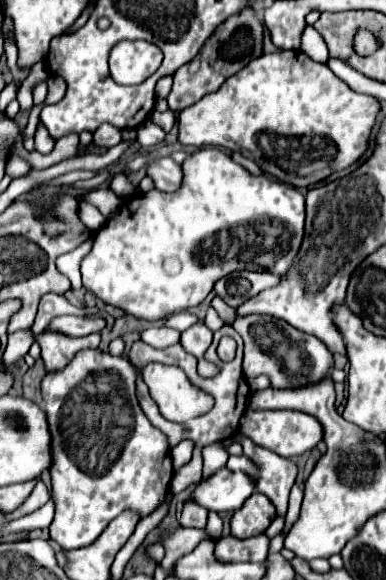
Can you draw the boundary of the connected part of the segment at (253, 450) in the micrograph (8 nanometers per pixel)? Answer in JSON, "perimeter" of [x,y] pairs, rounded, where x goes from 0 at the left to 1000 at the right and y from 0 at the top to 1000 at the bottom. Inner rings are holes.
{"perimeter":[[[609,747],[604,760],[619,760],[630,767],[630,781],[645,784],[650,795],[666,795],[666,802],[676,802],[676,829],[666,833],[666,847],[687,850],[702,860],[702,867],[712,871],[718,888],[738,891],[749,847],[769,822],[764,798],[723,788],[718,781],[707,781],[687,771],[661,767],[630,747]]]}

